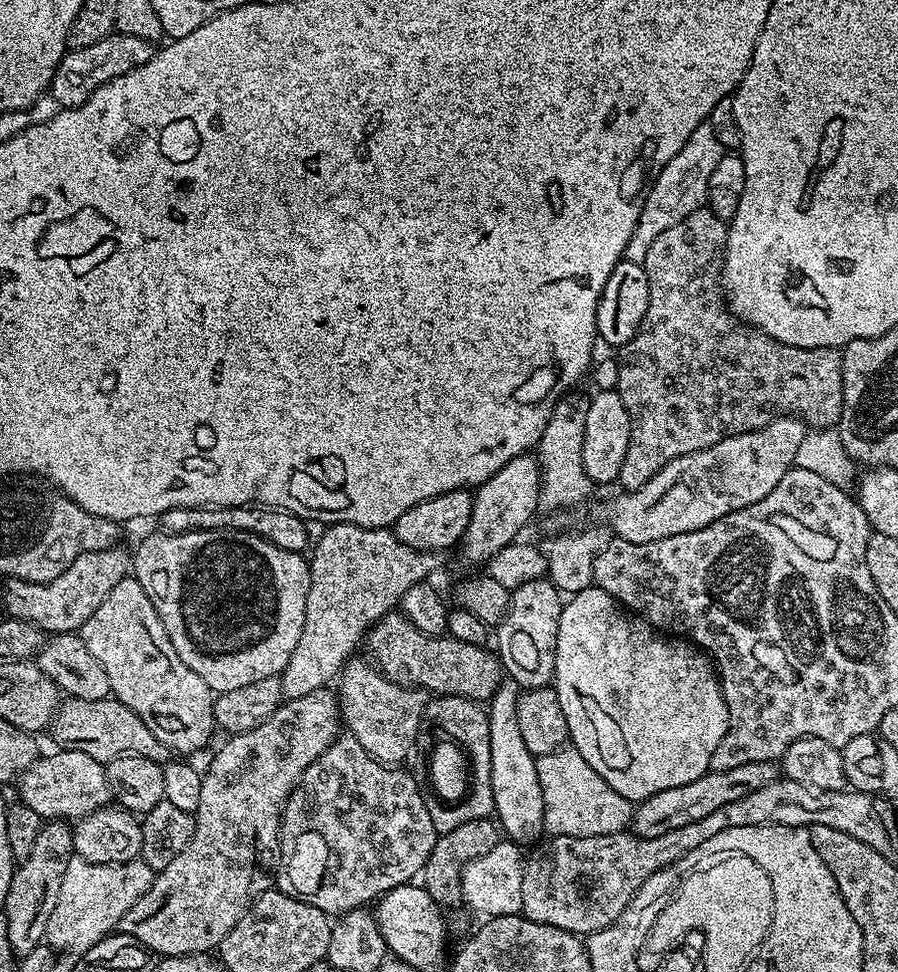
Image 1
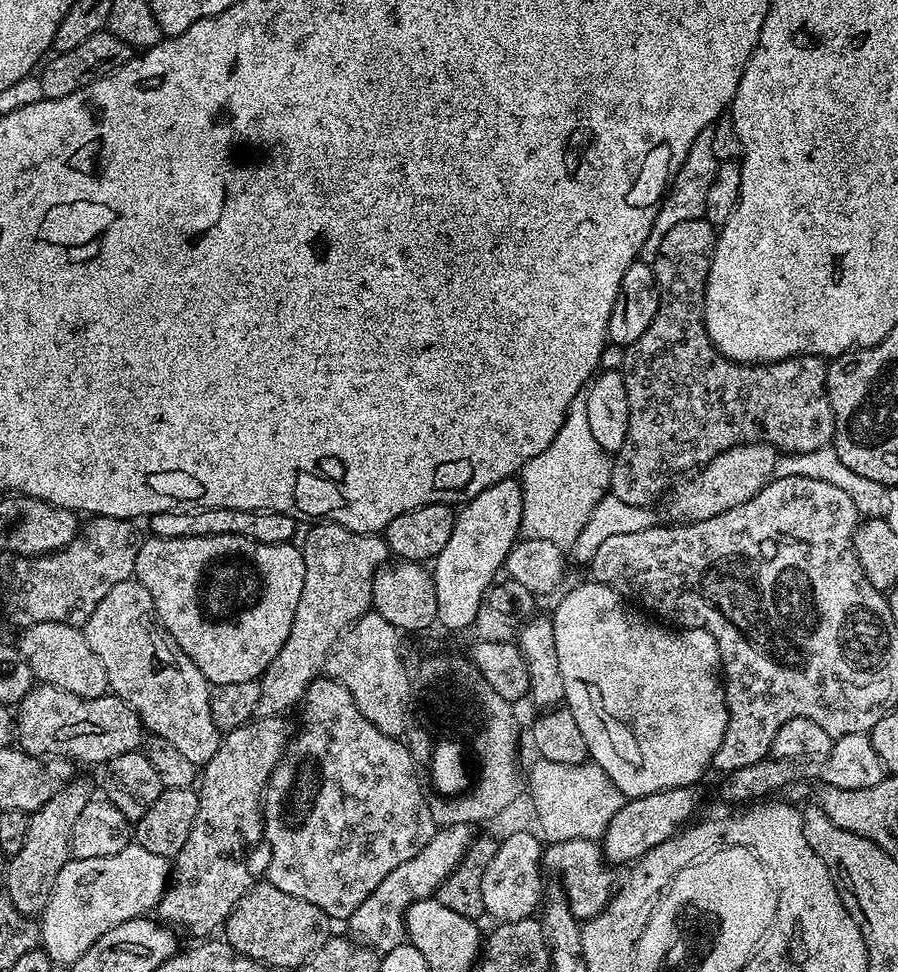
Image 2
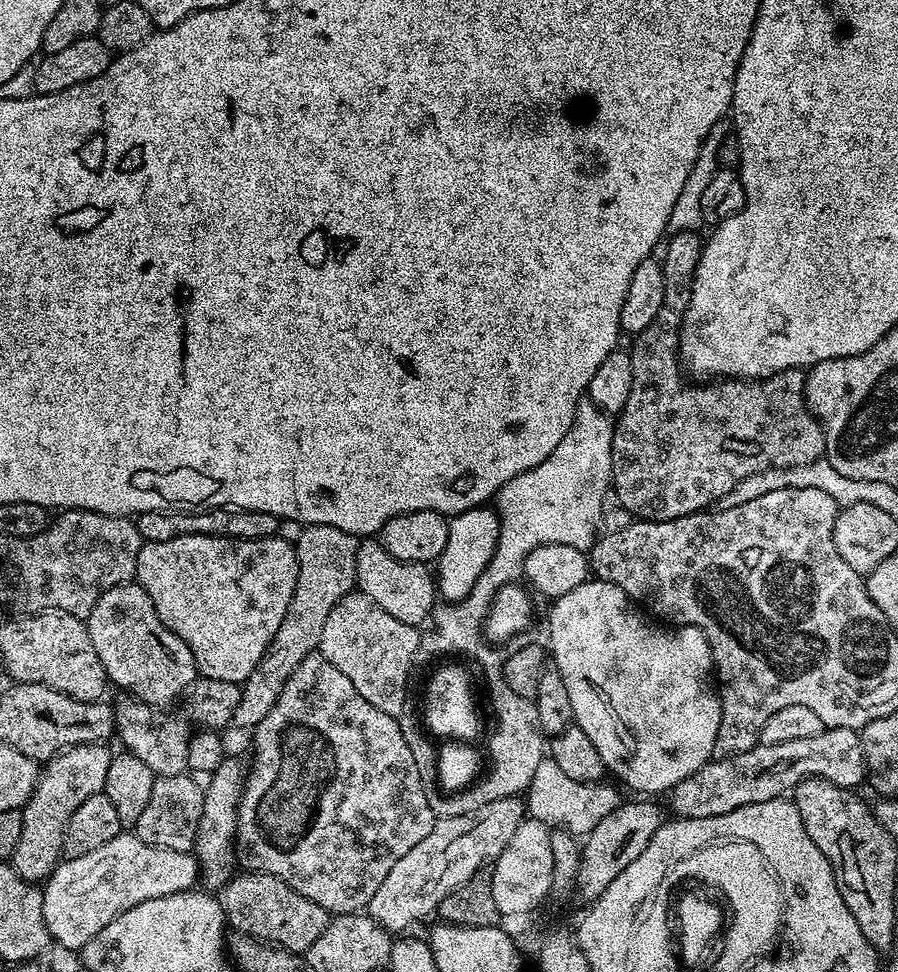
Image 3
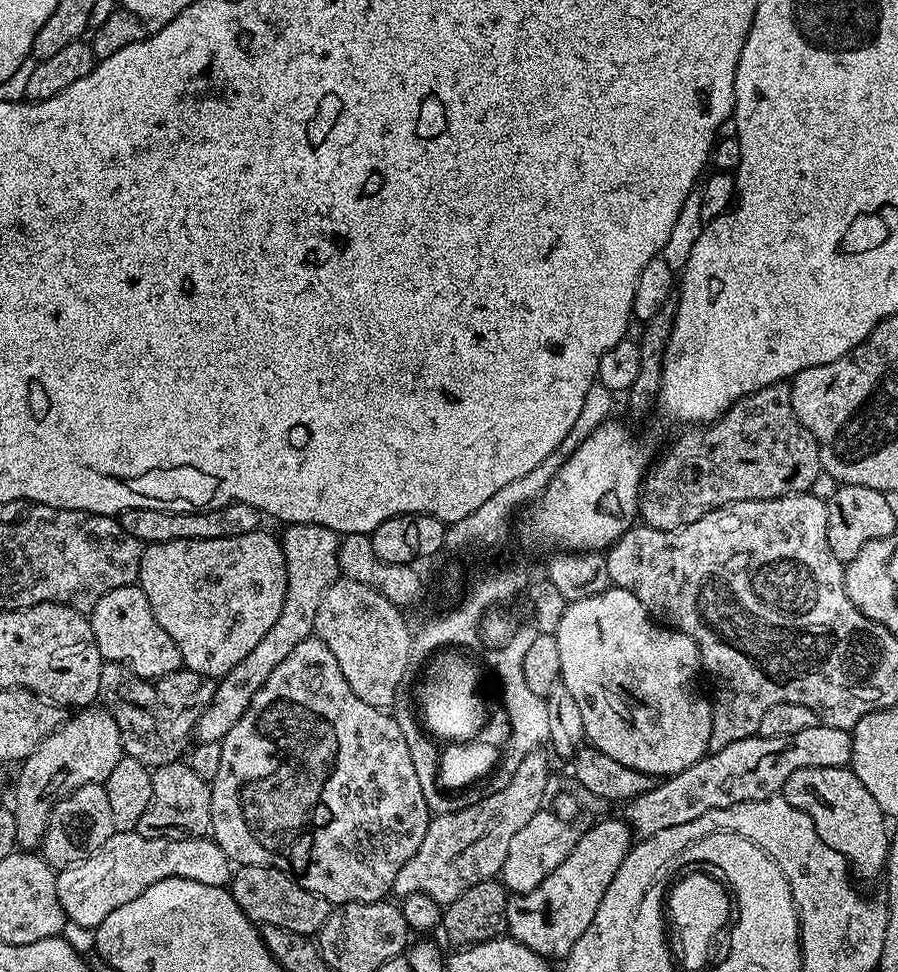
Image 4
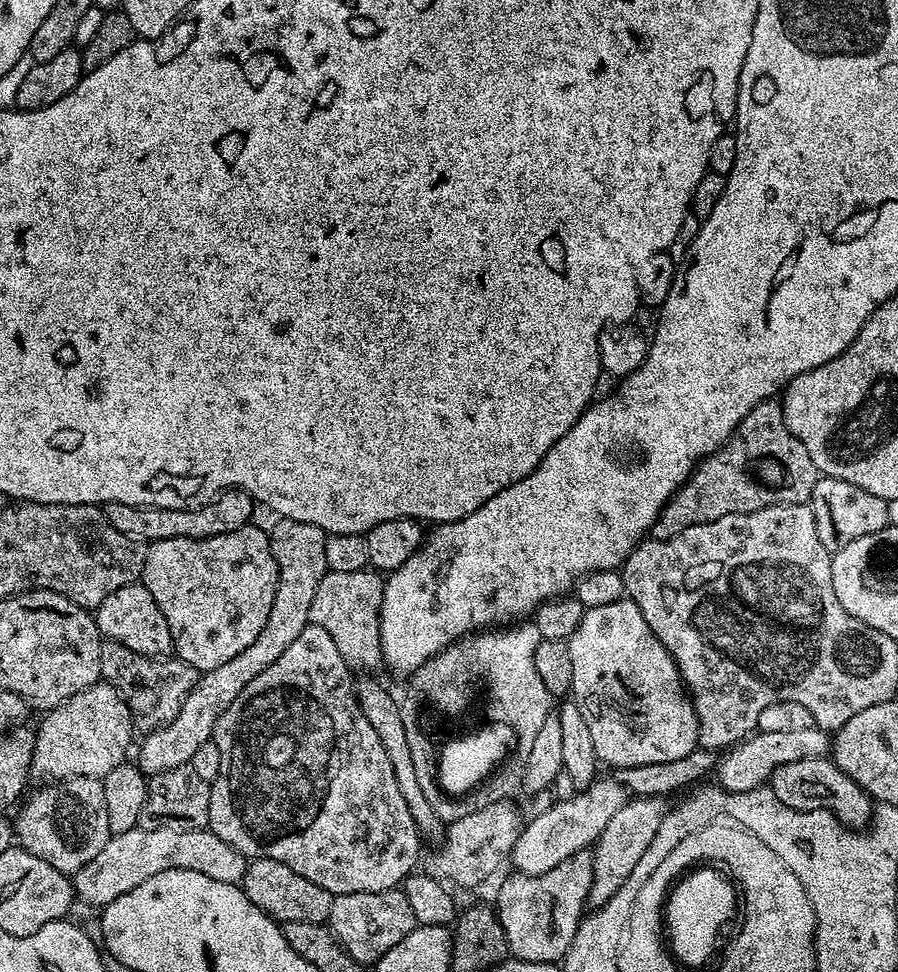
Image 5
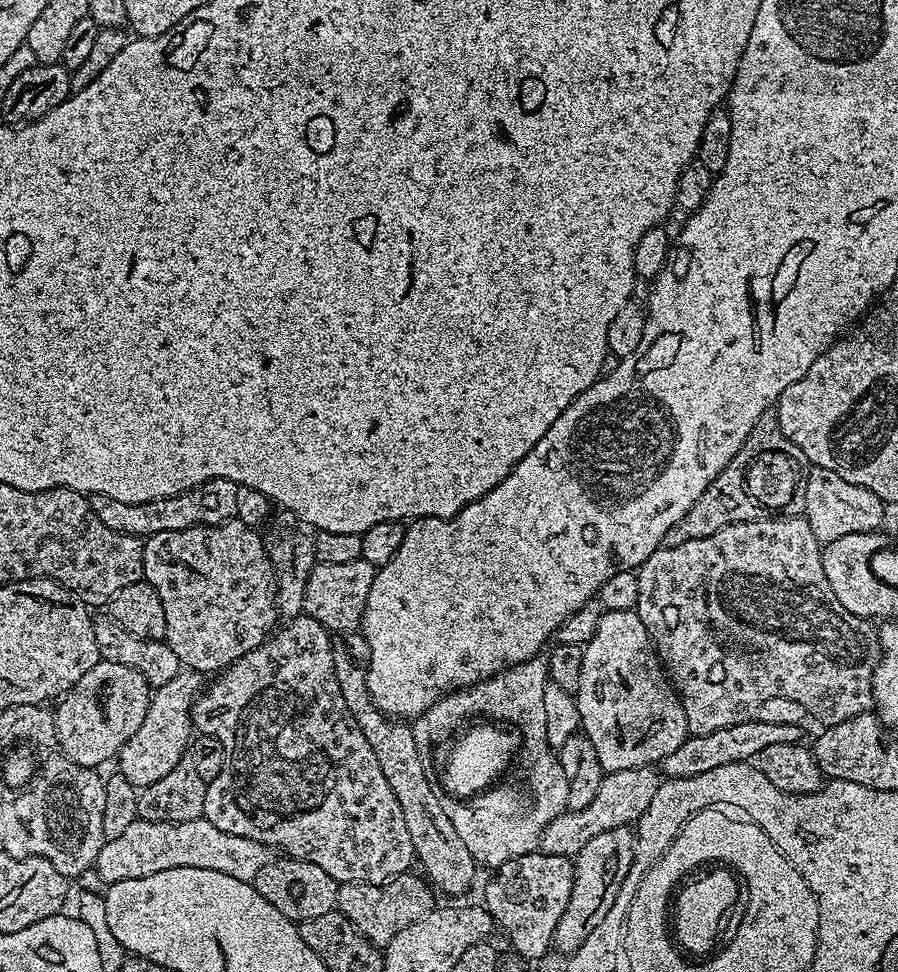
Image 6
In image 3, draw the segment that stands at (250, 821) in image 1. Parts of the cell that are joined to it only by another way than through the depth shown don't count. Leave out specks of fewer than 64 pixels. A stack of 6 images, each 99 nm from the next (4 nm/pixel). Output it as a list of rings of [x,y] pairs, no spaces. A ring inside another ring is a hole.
[[[225,758],[207,777],[202,822],[198,824],[198,834],[194,845],[194,855],[200,866],[199,879],[205,889],[223,889],[237,871],[235,856],[236,848],[238,849],[236,823],[238,822],[240,791],[244,788],[245,775],[245,765],[240,765],[238,761],[232,760],[232,758]]]

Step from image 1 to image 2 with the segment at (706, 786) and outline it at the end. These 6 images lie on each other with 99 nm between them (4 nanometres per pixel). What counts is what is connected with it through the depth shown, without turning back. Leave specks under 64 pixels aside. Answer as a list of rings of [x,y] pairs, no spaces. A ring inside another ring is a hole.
[[[695,787],[658,790],[654,794],[638,796],[621,803],[618,814],[614,814],[614,819],[610,821],[610,826],[606,826],[606,834],[602,838],[605,860],[613,866],[628,866],[654,850],[658,842],[666,842],[666,838],[680,831],[695,817],[692,815],[700,800],[696,791]]]

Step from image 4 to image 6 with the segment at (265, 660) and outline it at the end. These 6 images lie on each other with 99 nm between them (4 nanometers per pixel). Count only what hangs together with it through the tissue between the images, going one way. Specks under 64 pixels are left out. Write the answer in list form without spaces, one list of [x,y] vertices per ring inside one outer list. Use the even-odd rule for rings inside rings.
[[[277,511],[268,520],[263,529],[264,549],[276,571],[276,607],[279,615],[284,618],[295,618],[304,611],[306,598],[306,578],[310,578],[310,570],[318,563],[316,558],[316,533],[317,529],[310,526],[298,514]],[[181,670],[170,682],[151,693],[146,718],[118,753],[119,775],[124,776],[137,790],[149,788],[158,778],[166,778],[180,760],[185,759],[194,736],[192,705],[206,684],[205,673]]]

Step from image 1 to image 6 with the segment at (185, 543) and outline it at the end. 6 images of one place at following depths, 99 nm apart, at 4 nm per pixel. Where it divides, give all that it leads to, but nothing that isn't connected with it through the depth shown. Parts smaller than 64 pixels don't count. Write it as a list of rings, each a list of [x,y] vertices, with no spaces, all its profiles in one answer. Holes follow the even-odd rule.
[[[238,519],[227,520],[225,524],[205,528],[166,530],[147,537],[143,546],[144,579],[158,590],[162,610],[166,613],[164,640],[170,650],[178,654],[185,669],[205,674],[219,673],[269,639],[278,621],[276,571],[264,549],[263,535],[257,529]]]

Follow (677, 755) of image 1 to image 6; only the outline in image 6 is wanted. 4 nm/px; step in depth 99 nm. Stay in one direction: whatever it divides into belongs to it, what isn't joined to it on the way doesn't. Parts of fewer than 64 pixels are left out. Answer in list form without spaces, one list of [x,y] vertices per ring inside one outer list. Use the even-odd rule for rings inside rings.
[[[635,610],[605,612],[598,622],[598,630],[594,630],[594,638],[590,638],[590,642],[583,645],[583,649],[582,678],[574,695],[583,739],[590,746],[594,746],[594,754],[598,754],[598,762],[605,773],[659,765],[666,758],[666,754],[682,746],[690,733],[686,710],[682,710],[682,702],[676,689],[672,687],[661,667],[660,657],[648,637],[642,618]]]

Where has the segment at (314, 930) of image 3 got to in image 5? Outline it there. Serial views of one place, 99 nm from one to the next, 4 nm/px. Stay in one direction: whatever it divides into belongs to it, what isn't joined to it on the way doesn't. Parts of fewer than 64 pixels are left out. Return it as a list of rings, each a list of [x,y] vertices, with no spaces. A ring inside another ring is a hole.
[[[274,858],[252,860],[244,875],[242,887],[246,898],[250,898],[250,902],[254,902],[258,910],[262,910],[277,922],[289,920],[322,924],[330,914],[332,895],[322,890],[322,886],[318,886],[317,883],[310,882],[310,878],[304,878],[302,874],[290,870],[290,866],[274,862]]]

